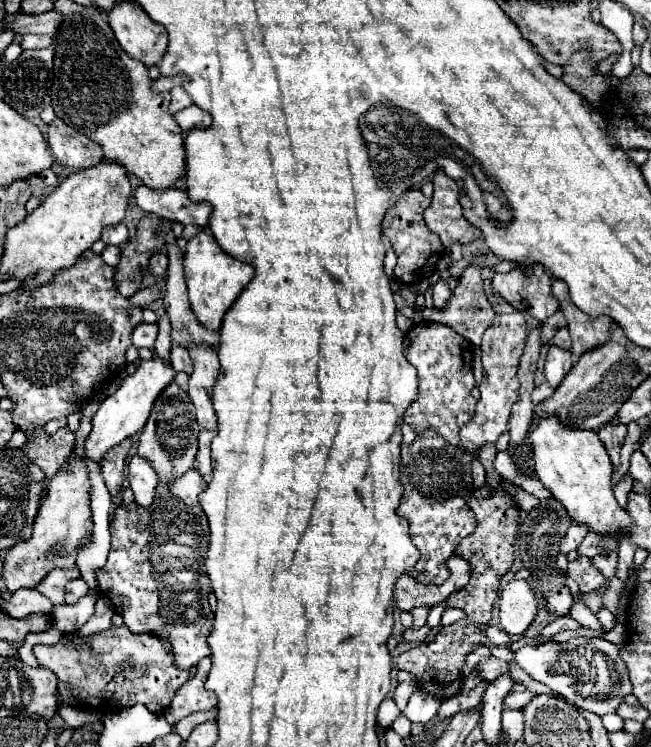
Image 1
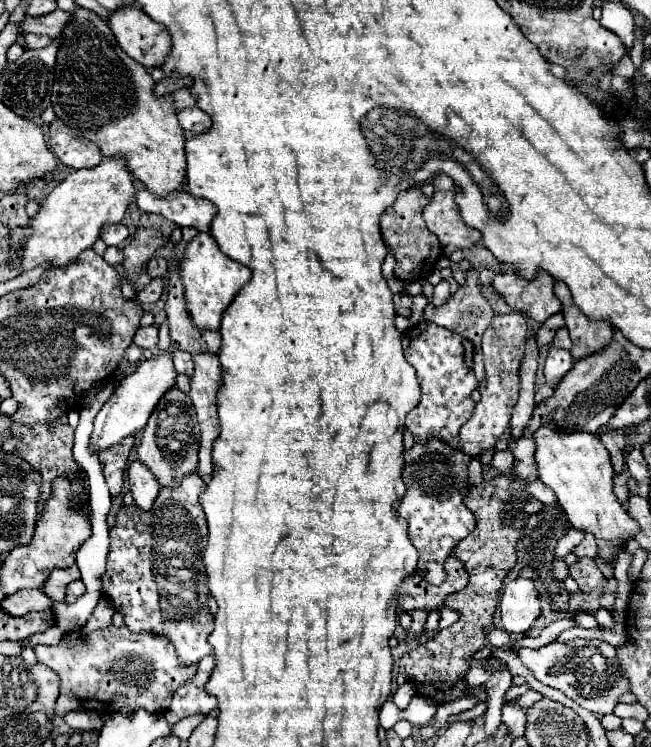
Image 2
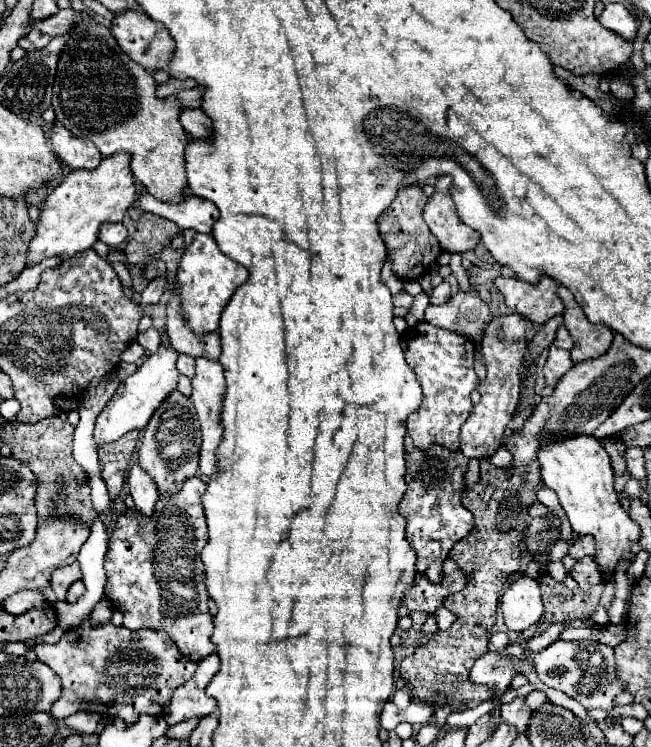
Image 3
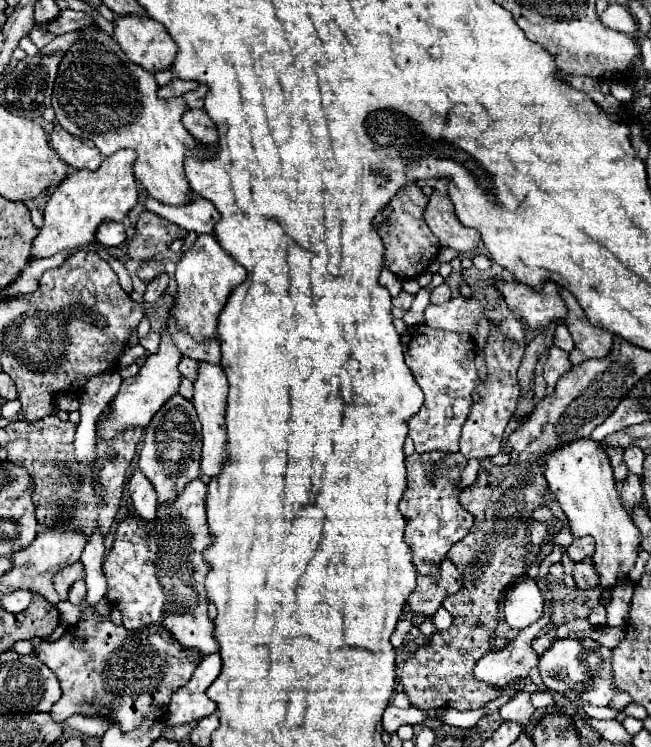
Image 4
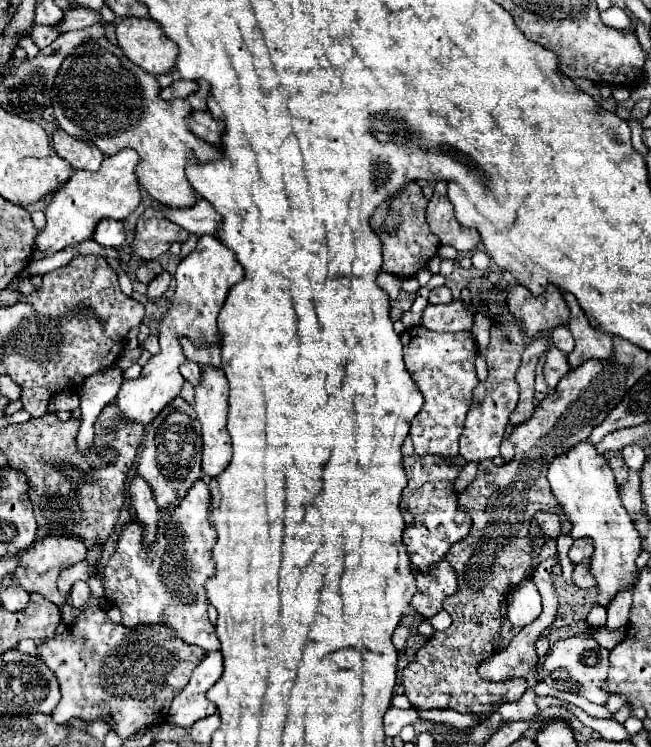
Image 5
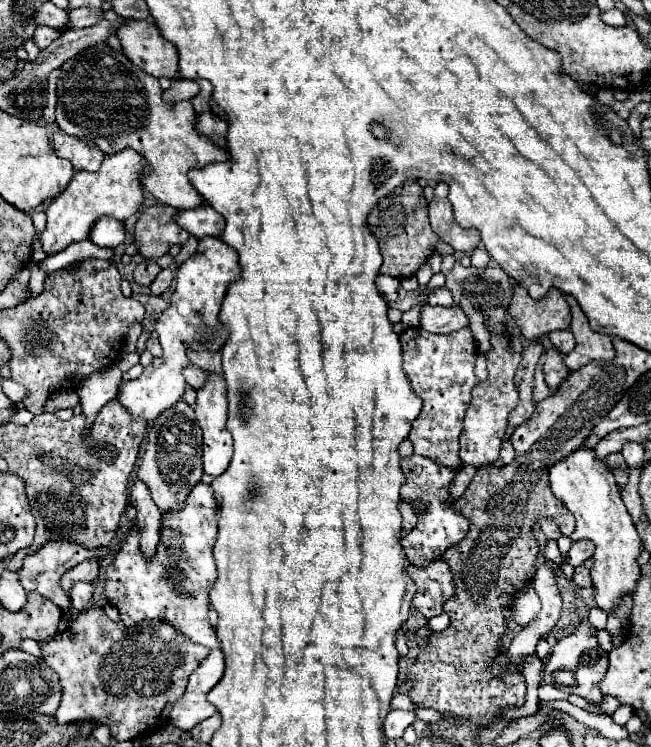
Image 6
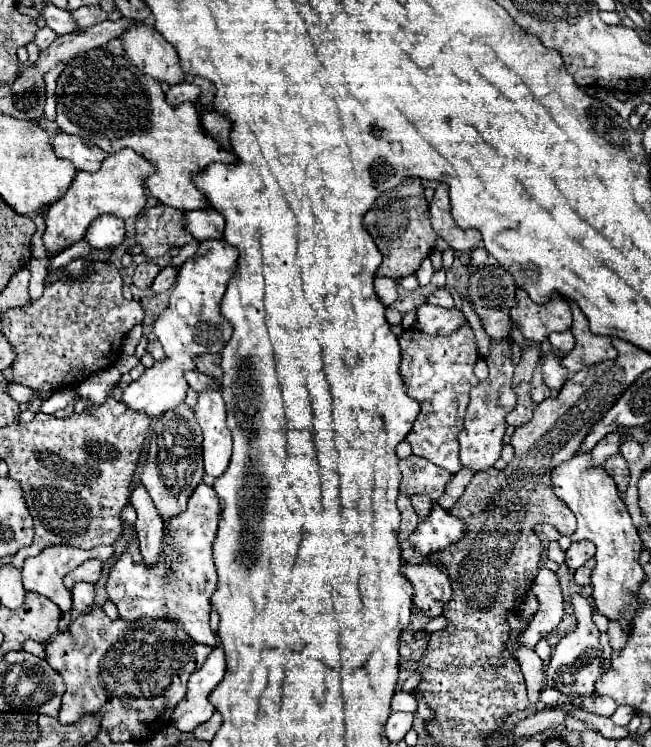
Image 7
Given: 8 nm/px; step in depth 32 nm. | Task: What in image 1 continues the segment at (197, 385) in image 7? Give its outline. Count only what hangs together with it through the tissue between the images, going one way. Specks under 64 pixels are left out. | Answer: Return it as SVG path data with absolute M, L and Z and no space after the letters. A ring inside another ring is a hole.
M174 344L174 346L172 346L170 360L172 360L172 368L174 368L176 372L186 372L186 374L192 372L192 362L190 362L190 356L188 356L188 350L186 350L186 348Z

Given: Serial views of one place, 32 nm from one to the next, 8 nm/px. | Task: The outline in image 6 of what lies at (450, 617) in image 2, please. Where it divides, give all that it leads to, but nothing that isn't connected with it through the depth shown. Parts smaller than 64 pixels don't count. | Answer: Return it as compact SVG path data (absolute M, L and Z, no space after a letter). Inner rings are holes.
M444 612L428 621L428 626L432 632L443 631L449 626L449 624L450 619Z

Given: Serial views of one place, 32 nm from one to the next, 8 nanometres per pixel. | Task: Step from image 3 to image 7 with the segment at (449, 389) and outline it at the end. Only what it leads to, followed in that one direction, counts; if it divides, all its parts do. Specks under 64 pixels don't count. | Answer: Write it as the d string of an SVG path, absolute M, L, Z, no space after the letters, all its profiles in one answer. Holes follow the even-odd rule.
M468 324L448 336L432 336L410 328L404 330L398 340L402 348L400 372L408 384L408 394L412 394L412 398L416 398L422 406L406 440L412 446L412 454L422 456L454 474L462 468L458 458L458 434L470 402L468 392L478 384L478 378L472 372L478 360L474 334Z

